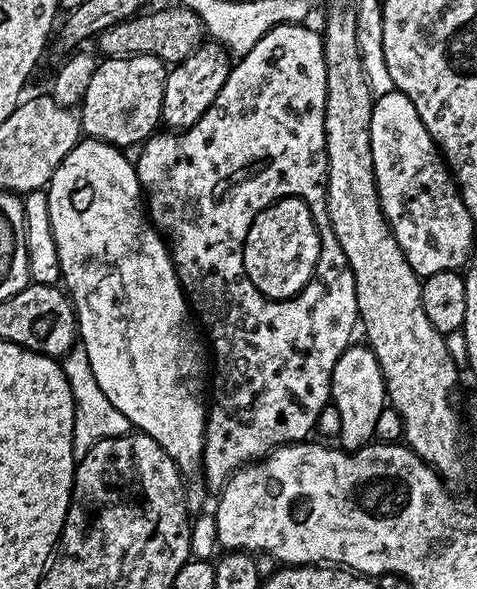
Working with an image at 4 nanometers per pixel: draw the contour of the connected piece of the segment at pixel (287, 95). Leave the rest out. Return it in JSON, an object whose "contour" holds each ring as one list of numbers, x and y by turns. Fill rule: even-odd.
{"contour":[[301,23,280,24,276,28,270,29,262,37,254,49,250,49,250,53,245,56,237,58,232,64,232,72,226,77,226,85,222,85,222,89,218,93,218,97,214,97,214,101,210,105,210,109,206,109,206,113,202,113,202,117,198,117,198,121,194,125,190,125,184,131,175,133,164,133,168,135,160,135,161,133,153,134,151,137,144,140,142,146,139,148,140,156,135,156,134,166,136,169,136,176,140,182,140,190,146,196,146,211,150,216,151,222,166,236,167,242,170,244,172,252,172,263,176,266,176,276,180,282,180,288,184,290,188,297,191,310,194,312,195,318,201,319,204,322,204,327,208,330,206,334,206,343,210,348,211,358,214,360,214,370,210,375,210,402,206,407,206,418,204,420,204,458,202,460,202,479,209,488,215,489,223,488,224,484,231,479,235,471,239,471,241,467,255,463,258,459,263,459,269,451,273,448,283,447,285,443,298,443,307,440,309,436,315,432,316,422,318,421,318,413,322,413,324,407,329,406,330,396,332,393,332,370,338,361,338,357,342,357,344,350,353,342,352,330,357,330,358,316,356,314,356,286,354,285,354,273,350,269,350,261,346,261,346,253,342,253,342,245,338,245,338,237,334,237,334,229,330,225,330,217,328,216,328,154,326,153,326,133,324,132,324,118,326,117,326,61,324,60,324,36,319,30,311,31,308,25],[285,197,295,197,305,201,310,201,312,209,312,216,316,222,316,232,320,234,320,256,316,262,316,268,312,274,311,281,299,291,297,295,292,296,291,299,268,299,255,287,250,281,250,277,244,268,244,242,246,241,246,233,250,229,250,225,254,221,254,217,258,217,258,213,262,213,262,209,266,209,270,204,275,203,277,199]]}

